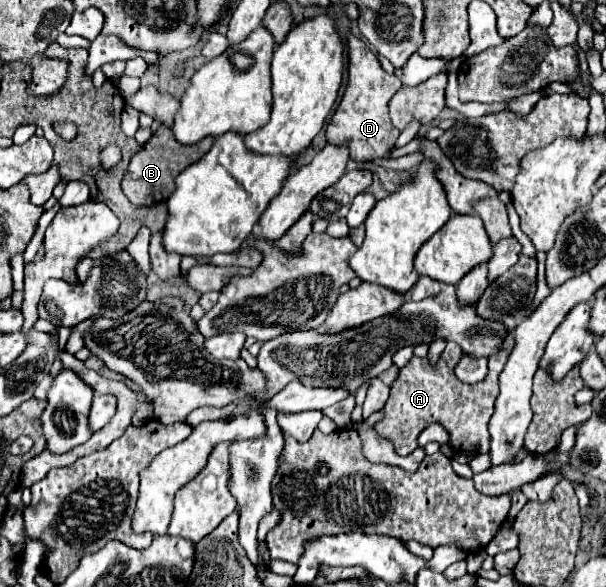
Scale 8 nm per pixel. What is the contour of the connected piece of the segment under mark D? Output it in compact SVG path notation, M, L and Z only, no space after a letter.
M348 34L348 52L350 52L350 68L348 68L348 86L344 98L334 112L332 120L326 126L326 140L330 144L350 144L350 158L358 164L372 162L374 158L390 158L390 152L400 136L400 130L394 128L388 114L390 98L402 88L402 82L388 74L380 62L376 52L372 52L360 38Z

